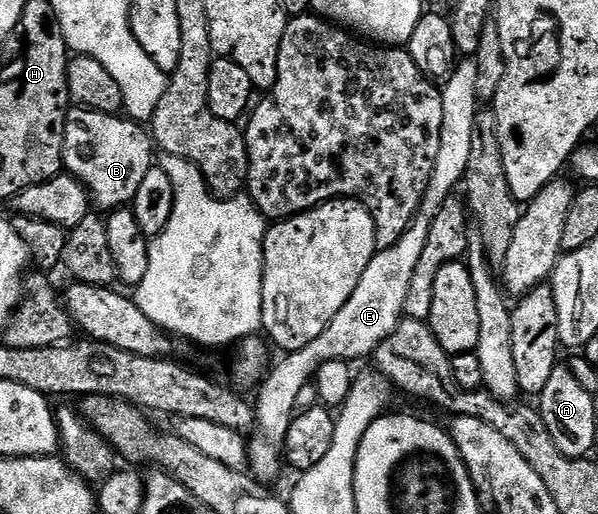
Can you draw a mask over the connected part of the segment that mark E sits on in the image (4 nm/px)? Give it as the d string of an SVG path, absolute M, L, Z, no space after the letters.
M459 59L440 91L444 106L444 126L440 126L440 154L436 154L436 166L432 170L428 190L418 206L414 221L395 244L375 251L372 262L368 262L368 270L364 270L356 290L352 290L352 298L348 298L340 314L336 314L336 318L328 322L328 330L324 330L320 338L308 342L308 346L285 353L281 357L283 360L267 371L257 389L258 400L253 401L256 431L248 444L248 472L259 482L271 482L284 469L283 445L286 443L288 426L298 412L296 398L300 390L313 381L320 366L333 360L355 362L354 360L362 360L365 356L366 359L373 357L380 342L393 334L404 319L404 298L408 296L408 285L412 282L416 262L420 262L424 242L428 242L430 224L436 218L440 206L451 199L453 192L450 191L457 184L459 187L466 178L472 147L472 126L480 111L480 101L476 94L476 59Z

